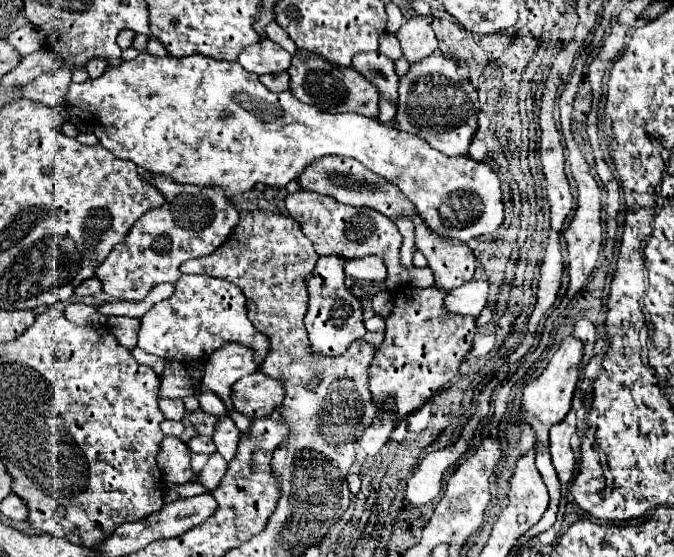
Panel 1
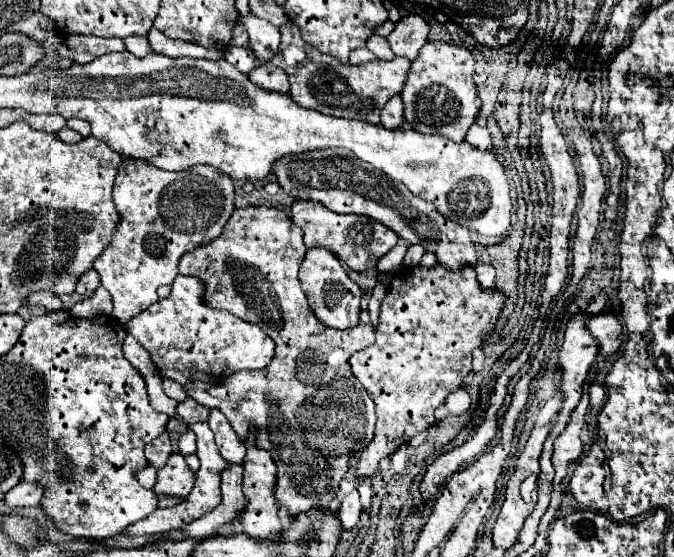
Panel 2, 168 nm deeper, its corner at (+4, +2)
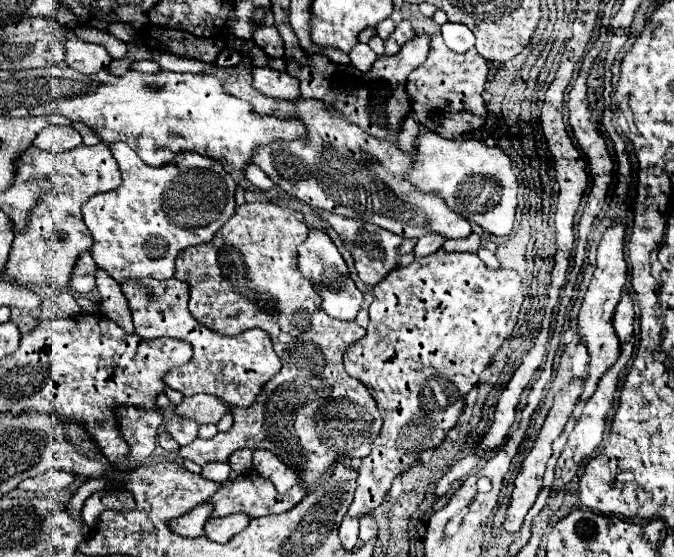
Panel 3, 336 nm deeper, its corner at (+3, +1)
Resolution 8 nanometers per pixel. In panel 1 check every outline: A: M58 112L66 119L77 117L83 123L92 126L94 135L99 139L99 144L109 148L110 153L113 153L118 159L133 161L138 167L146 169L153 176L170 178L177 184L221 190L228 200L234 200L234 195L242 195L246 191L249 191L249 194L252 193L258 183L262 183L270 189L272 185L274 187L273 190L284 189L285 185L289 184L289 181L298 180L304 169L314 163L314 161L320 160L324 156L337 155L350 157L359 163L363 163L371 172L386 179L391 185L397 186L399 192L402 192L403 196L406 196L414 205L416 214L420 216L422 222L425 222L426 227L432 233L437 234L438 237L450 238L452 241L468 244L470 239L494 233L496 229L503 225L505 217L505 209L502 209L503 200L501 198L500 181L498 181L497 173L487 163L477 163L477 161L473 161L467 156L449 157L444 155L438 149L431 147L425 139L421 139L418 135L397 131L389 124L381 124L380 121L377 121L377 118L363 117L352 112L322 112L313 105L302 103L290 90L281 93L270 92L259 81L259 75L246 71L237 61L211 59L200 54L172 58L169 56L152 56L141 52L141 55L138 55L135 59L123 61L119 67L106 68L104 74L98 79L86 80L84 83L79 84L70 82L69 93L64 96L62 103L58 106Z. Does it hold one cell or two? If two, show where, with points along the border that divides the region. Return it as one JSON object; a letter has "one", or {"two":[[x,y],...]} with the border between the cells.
{"A":"one"}

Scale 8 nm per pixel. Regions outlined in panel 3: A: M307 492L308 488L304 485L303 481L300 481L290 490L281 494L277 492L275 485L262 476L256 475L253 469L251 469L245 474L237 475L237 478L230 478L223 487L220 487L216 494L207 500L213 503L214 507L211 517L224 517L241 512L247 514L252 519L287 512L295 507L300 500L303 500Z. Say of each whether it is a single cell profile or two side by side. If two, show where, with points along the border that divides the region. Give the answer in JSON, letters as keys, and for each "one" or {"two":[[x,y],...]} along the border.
{"A":"one"}

